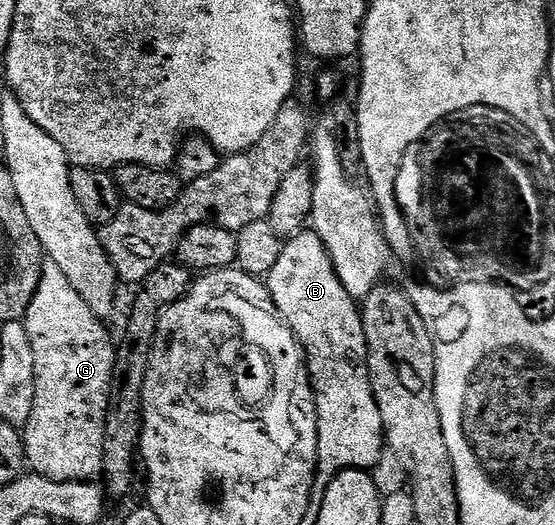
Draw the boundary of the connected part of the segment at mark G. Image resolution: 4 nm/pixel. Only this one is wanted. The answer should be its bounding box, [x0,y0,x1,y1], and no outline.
[23,259,115,482]

